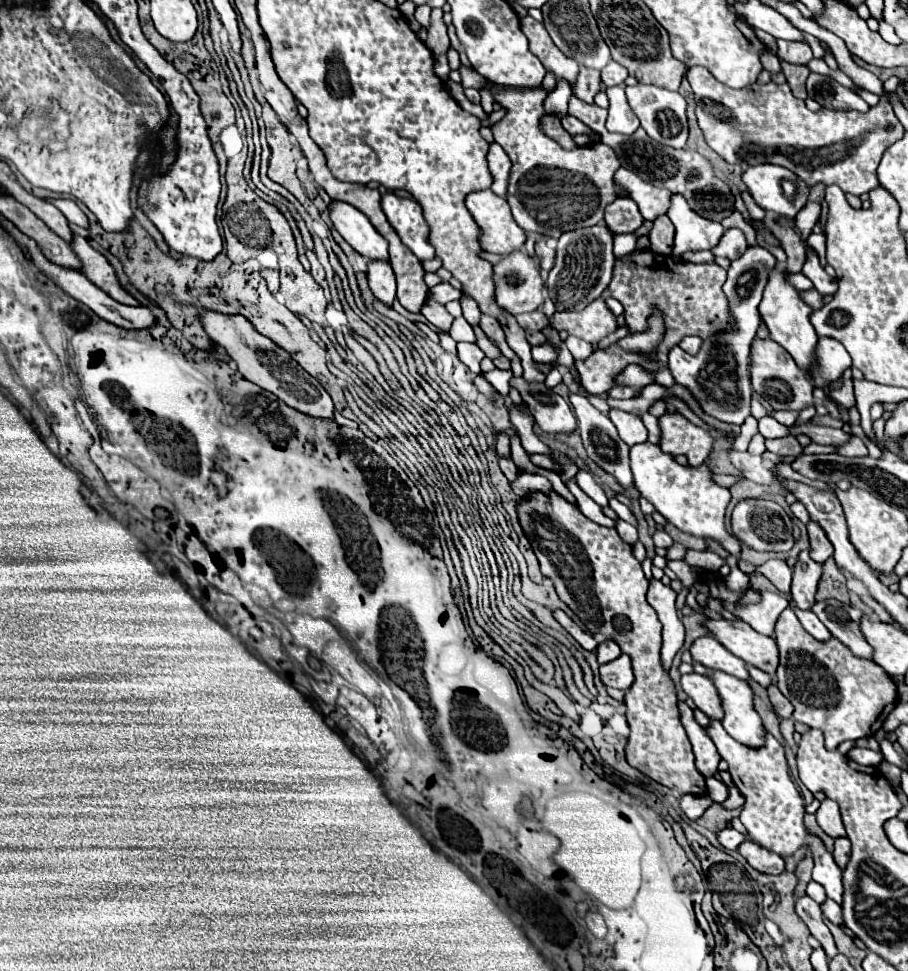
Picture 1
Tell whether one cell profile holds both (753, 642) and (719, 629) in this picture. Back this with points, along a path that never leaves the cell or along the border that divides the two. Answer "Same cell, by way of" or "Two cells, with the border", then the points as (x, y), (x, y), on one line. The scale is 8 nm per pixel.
Same cell, by way of (737, 638)

